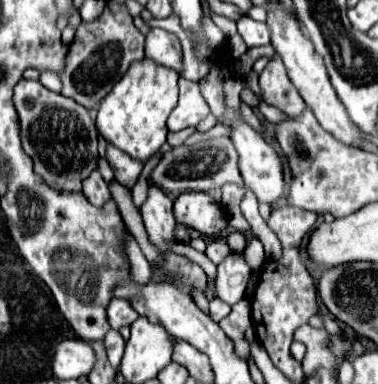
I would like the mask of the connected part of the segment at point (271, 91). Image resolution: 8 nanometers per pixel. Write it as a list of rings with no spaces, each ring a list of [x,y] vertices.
[[[274,55],[270,59],[270,63],[266,65],[266,69],[262,71],[260,89],[262,89],[264,99],[270,105],[282,109],[284,113],[290,113],[290,117],[294,113],[300,113],[306,107],[306,103],[302,101],[298,89],[294,89],[292,81],[288,79],[286,69],[284,69],[278,55]]]

